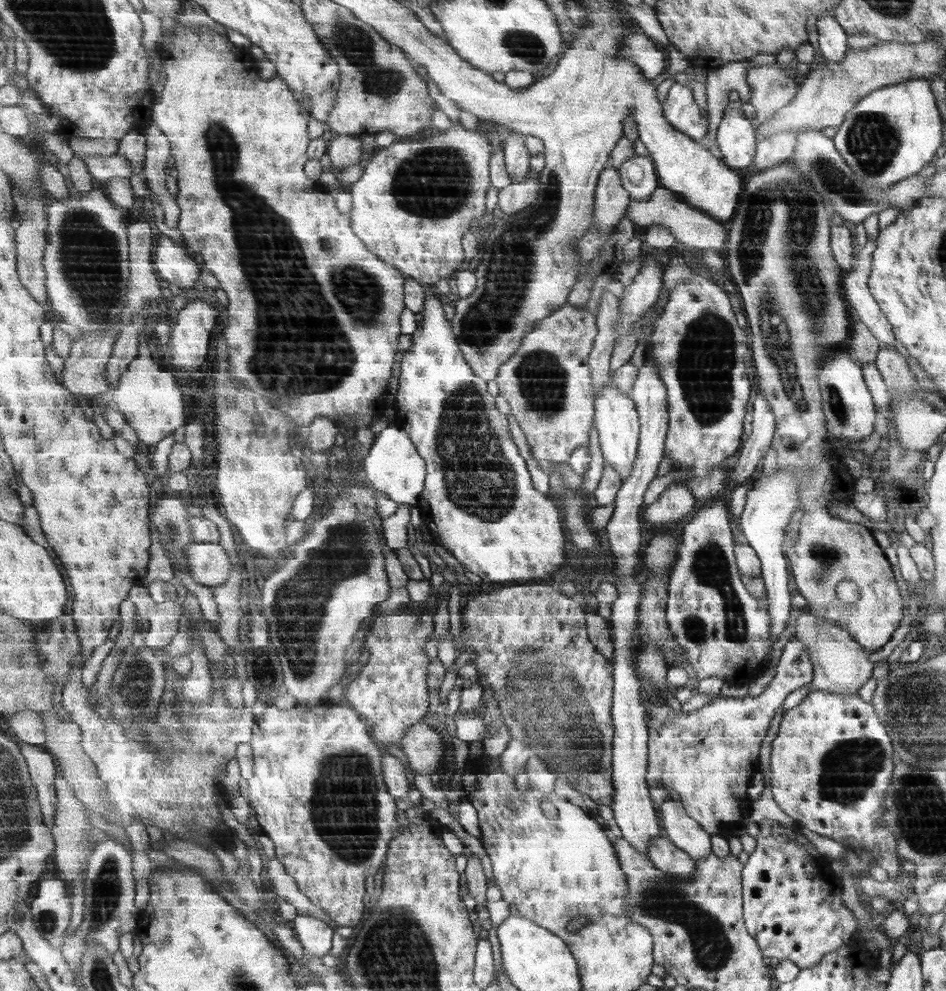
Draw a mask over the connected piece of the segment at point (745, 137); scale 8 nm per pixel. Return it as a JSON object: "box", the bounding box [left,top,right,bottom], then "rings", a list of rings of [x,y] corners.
{"box":[716,107,755,170],"rings":[[[725,107],[716,128],[716,145],[720,160],[732,170],[747,168],[755,152],[755,128],[741,113],[741,109]]]}

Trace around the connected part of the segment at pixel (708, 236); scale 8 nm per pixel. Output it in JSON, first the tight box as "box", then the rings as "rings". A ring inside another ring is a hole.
{"box":[625,185,728,253],"rings":[[[662,185],[652,193],[649,200],[645,202],[632,200],[625,218],[629,218],[633,224],[639,227],[665,226],[679,241],[680,246],[686,245],[689,248],[697,248],[697,250],[709,248],[709,250],[719,253],[727,245],[728,233],[721,223],[686,203],[671,189]]]}

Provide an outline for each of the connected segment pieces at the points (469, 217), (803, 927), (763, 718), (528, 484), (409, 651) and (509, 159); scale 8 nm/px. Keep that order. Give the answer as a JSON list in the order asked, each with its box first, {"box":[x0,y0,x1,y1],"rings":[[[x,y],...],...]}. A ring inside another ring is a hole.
[{"box":[349,122,493,284],"rings":[[[461,122],[452,123],[451,128],[440,135],[430,136],[423,141],[407,141],[400,139],[391,146],[382,147],[366,165],[364,175],[352,185],[350,193],[353,197],[353,210],[349,218],[351,218],[353,231],[361,240],[369,246],[375,254],[385,258],[385,262],[389,262],[393,266],[397,266],[401,272],[407,276],[417,279],[421,284],[437,284],[439,280],[449,280],[453,274],[456,274],[465,260],[464,238],[470,231],[471,222],[483,218],[485,207],[488,202],[488,192],[492,188],[490,162],[493,156],[493,146],[489,143],[489,139],[478,128],[471,130],[465,128]]]},{"box":[740,819,857,969],"rings":[[[770,819],[759,820],[756,824],[756,845],[740,872],[745,928],[762,956],[777,958],[778,961],[788,960],[799,969],[811,968],[824,954],[841,949],[841,945],[847,943],[857,931],[856,920],[852,912],[843,906],[839,881],[830,871],[829,861],[809,843],[797,826],[785,827]]]},{"box":[647,636,812,835],"rings":[[[792,636],[787,640],[779,656],[775,675],[757,696],[746,694],[741,700],[732,697],[716,697],[699,710],[690,713],[671,710],[662,699],[656,704],[648,705],[650,739],[647,780],[649,786],[663,786],[667,790],[677,792],[679,800],[688,813],[708,833],[721,835],[742,826],[745,818],[749,818],[749,810],[753,810],[753,799],[748,797],[748,785],[752,774],[759,772],[760,744],[769,728],[770,720],[777,709],[784,704],[784,698],[790,692],[809,684],[811,679],[812,664],[806,646]]]},{"box":[396,290,567,582],"rings":[[[433,290],[426,292],[425,308],[420,314],[420,325],[417,332],[413,334],[412,345],[404,353],[404,357],[399,367],[399,383],[396,398],[396,416],[397,422],[402,430],[408,432],[412,442],[416,443],[417,449],[422,458],[426,462],[428,468],[428,476],[426,478],[426,488],[422,494],[420,504],[417,506],[421,512],[421,517],[426,528],[430,532],[430,536],[434,544],[443,546],[452,556],[465,568],[469,568],[469,572],[475,573],[483,582],[515,582],[515,580],[533,580],[533,578],[548,578],[559,570],[561,564],[565,562],[565,548],[567,548],[567,538],[565,538],[565,530],[563,530],[563,518],[557,506],[553,504],[554,498],[547,498],[545,494],[541,494],[535,489],[532,474],[529,471],[526,459],[520,454],[517,443],[509,432],[509,422],[507,415],[497,410],[495,397],[487,392],[487,381],[483,380],[464,357],[460,347],[460,341],[454,333],[452,322],[445,316],[443,312],[443,302],[439,296],[437,297]]]},{"box":[345,603,435,748],"rings":[[[408,603],[401,605],[394,614],[377,616],[365,636],[363,647],[371,652],[369,664],[346,685],[345,694],[380,745],[394,744],[401,748],[408,728],[421,722],[429,711],[427,666],[430,658],[425,644],[435,630],[434,614],[411,612]]]},{"box":[503,132,532,182],"rings":[[[511,132],[503,145],[506,152],[506,167],[512,182],[522,182],[529,176],[532,154],[526,145],[526,136]]]}]

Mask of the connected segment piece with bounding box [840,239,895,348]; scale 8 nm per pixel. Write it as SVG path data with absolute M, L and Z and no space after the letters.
M867 239L863 251L857 252L856 265L843 273L840 290L849 310L855 310L857 320L878 340L879 345L893 348L895 338L891 325L870 295L867 279L870 275L870 256L875 240Z

